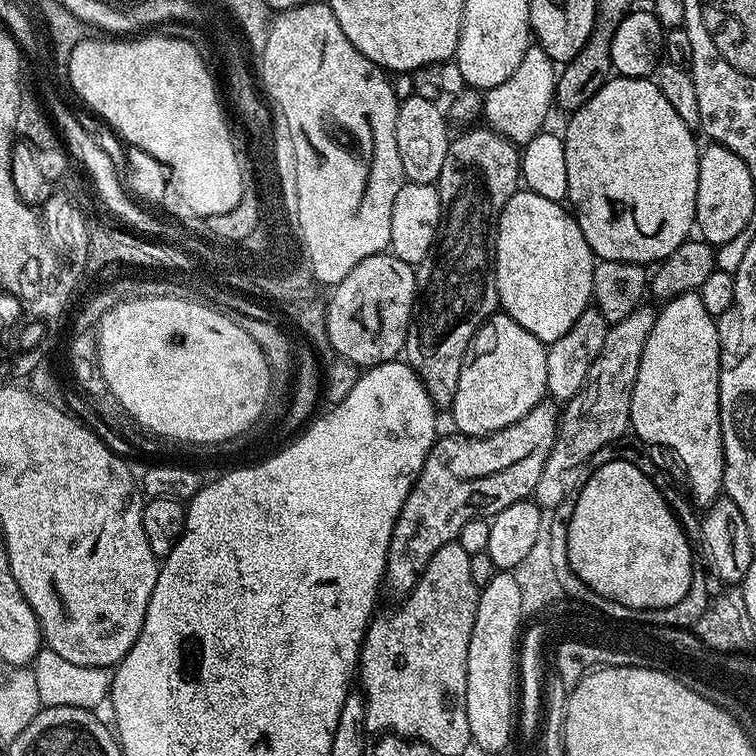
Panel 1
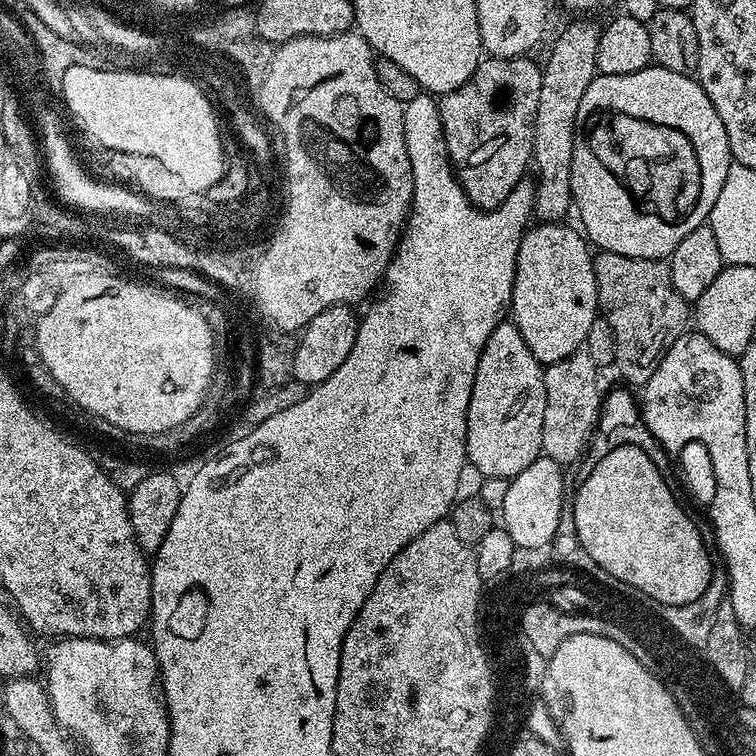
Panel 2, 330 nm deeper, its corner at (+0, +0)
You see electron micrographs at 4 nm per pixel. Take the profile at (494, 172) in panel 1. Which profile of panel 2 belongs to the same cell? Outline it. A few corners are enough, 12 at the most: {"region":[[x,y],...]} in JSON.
{"region":[[481,59],[439,97],[448,157],[476,208],[532,159],[542,71]]}

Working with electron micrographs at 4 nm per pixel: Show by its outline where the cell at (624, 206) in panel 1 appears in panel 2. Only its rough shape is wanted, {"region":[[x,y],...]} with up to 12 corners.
{"region":[[597,74],[572,202],[602,252],[671,257],[733,162],[691,75]]}

